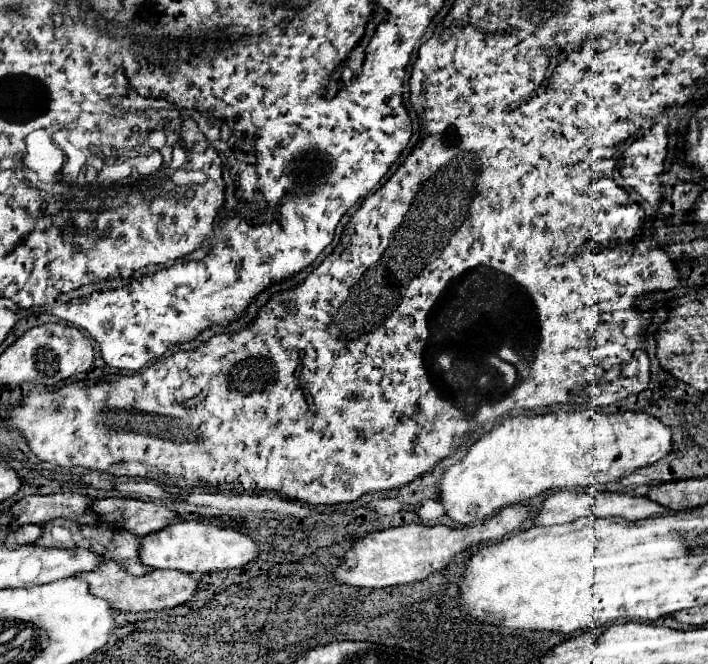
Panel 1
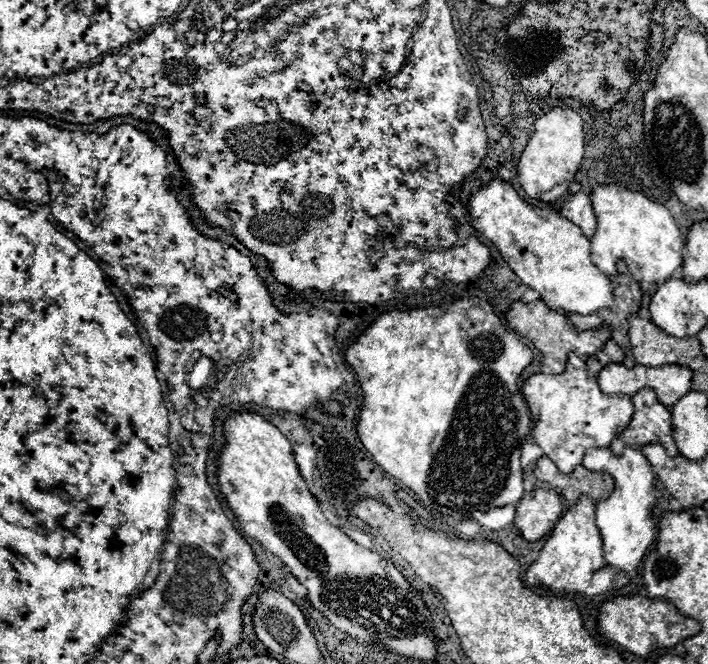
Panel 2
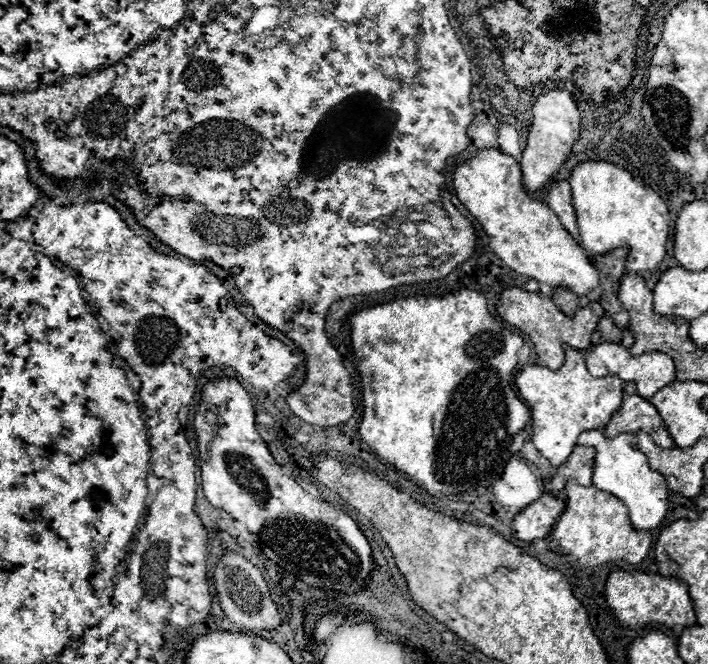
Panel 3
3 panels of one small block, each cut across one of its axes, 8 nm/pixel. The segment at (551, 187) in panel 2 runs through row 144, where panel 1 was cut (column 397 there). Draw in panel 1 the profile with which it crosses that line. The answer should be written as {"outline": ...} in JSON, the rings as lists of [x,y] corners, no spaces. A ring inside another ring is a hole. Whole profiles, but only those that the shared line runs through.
{"outline":[[[516,504],[502,508],[496,516],[462,528],[448,528],[448,526],[424,526],[424,524],[400,524],[394,528],[370,532],[364,538],[354,540],[352,548],[344,554],[340,566],[334,568],[334,578],[340,584],[350,584],[356,588],[386,588],[394,584],[408,584],[428,578],[432,572],[438,572],[448,566],[448,562],[460,554],[462,550],[482,544],[482,542],[496,542],[506,534],[524,526],[530,518],[526,506]]]}

